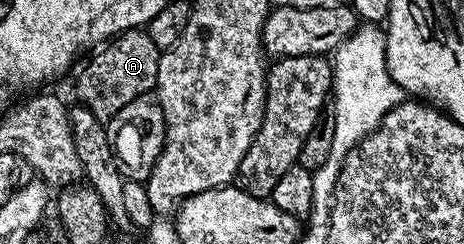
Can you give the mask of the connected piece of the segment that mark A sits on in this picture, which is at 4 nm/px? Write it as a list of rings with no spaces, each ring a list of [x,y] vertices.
[[[143,28],[124,30],[114,40],[108,41],[99,52],[93,58],[86,59],[87,67],[80,72],[75,82],[75,94],[79,97],[76,98],[78,105],[89,108],[97,120],[107,124],[117,112],[121,112],[121,108],[125,108],[125,104],[129,104],[129,100],[137,100],[137,96],[155,90],[161,52],[157,44],[149,40]]]

